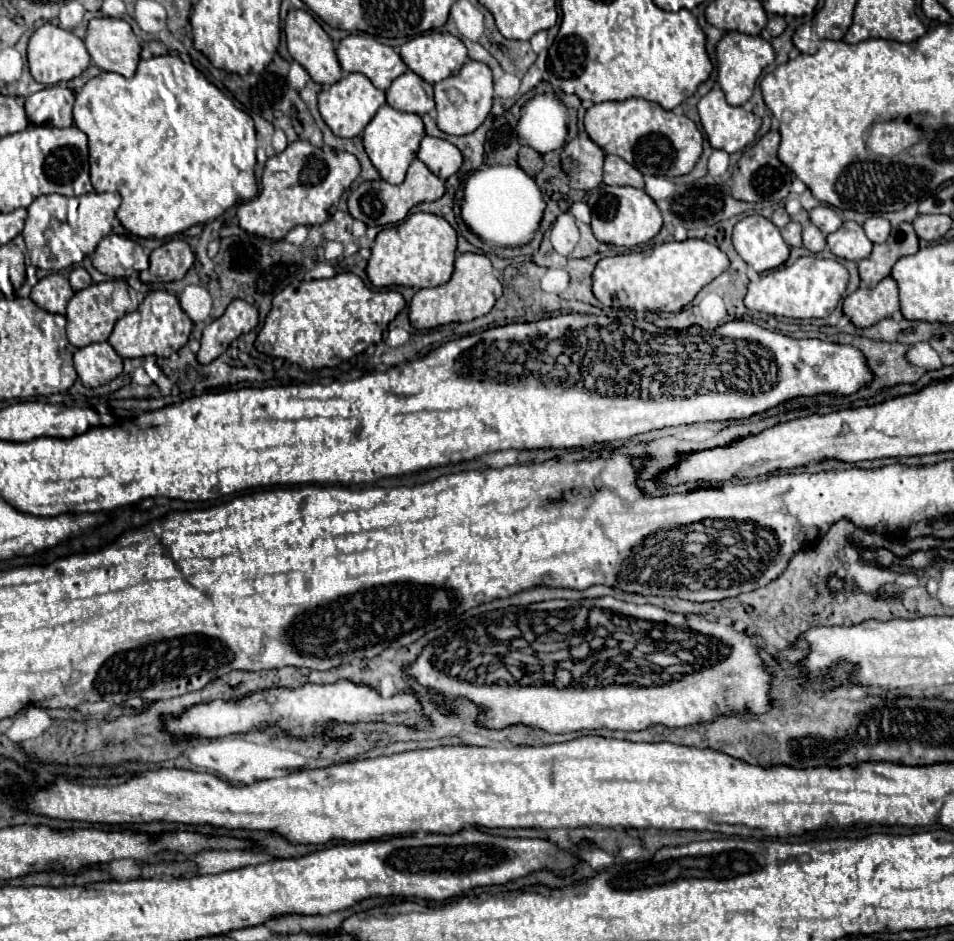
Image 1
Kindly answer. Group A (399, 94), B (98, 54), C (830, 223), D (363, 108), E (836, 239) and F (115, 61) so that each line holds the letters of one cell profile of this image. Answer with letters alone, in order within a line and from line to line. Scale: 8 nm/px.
A
B F
C
D
E

